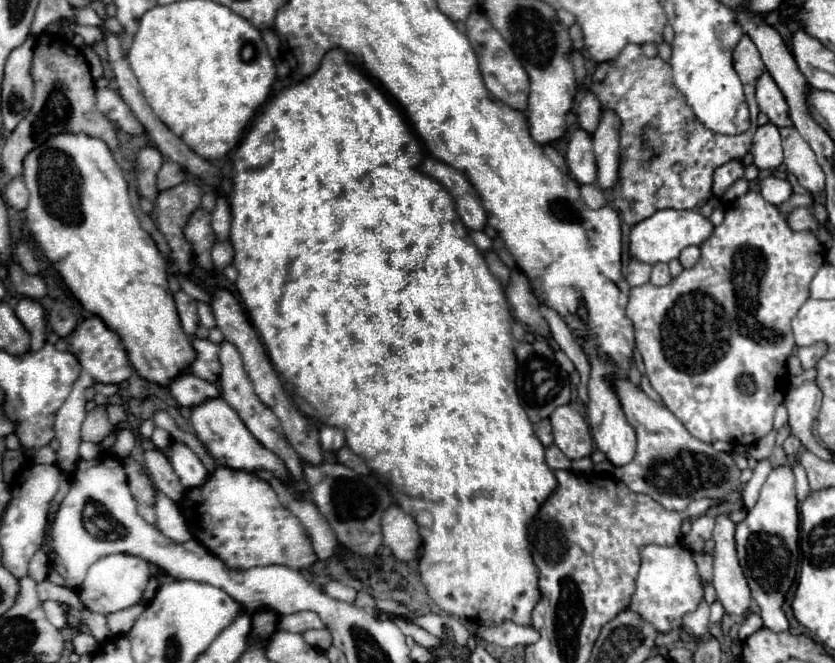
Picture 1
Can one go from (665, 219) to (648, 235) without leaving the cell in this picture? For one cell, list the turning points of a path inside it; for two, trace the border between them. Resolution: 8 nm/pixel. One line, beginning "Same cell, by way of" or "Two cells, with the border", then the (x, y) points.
Same cell, by way of (654, 224)

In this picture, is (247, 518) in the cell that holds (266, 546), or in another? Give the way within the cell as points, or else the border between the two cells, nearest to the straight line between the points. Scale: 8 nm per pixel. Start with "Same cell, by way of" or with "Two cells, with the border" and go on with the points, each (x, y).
Same cell, by way of (267, 525)

